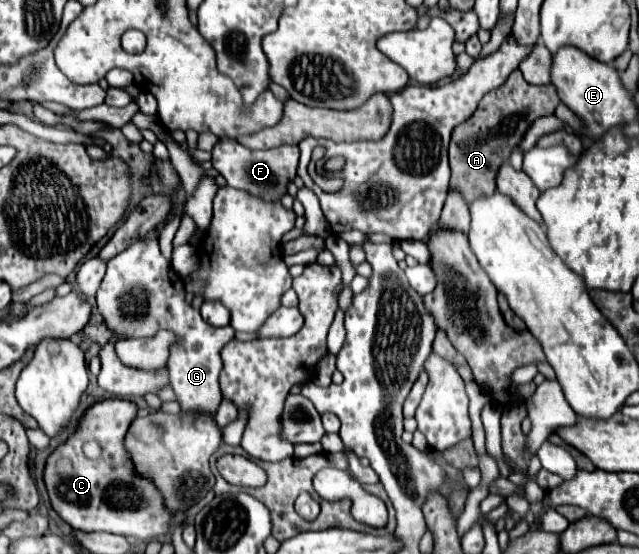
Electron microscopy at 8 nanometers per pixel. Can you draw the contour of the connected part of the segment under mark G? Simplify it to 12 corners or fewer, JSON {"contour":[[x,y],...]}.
{"contour":[[157,231],[107,263],[97,309],[117,339],[171,331],[169,387],[215,415],[221,349]]}

